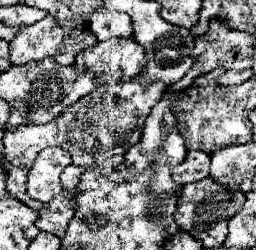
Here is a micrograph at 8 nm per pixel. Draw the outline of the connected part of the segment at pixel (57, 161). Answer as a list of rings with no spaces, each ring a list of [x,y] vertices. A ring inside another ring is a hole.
[[[46,147],[34,159],[32,169],[28,171],[26,191],[32,199],[49,202],[54,195],[62,193],[64,187],[60,183],[60,173],[70,165],[70,153],[60,147]]]

